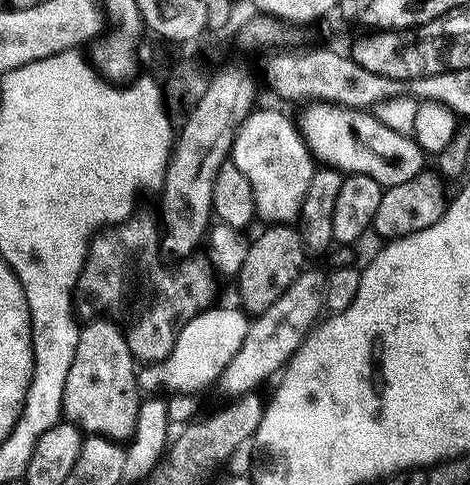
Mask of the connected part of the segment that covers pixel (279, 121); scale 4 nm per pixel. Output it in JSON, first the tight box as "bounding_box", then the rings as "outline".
{"bounding_box":[229,109,317,224],"outline":[[[252,109],[245,121],[239,125],[229,158],[237,164],[237,168],[241,168],[241,172],[245,172],[253,188],[255,208],[260,219],[268,218],[266,221],[271,224],[291,224],[302,215],[305,192],[309,192],[309,180],[315,175],[317,166],[294,121],[290,122],[279,110]]]}

